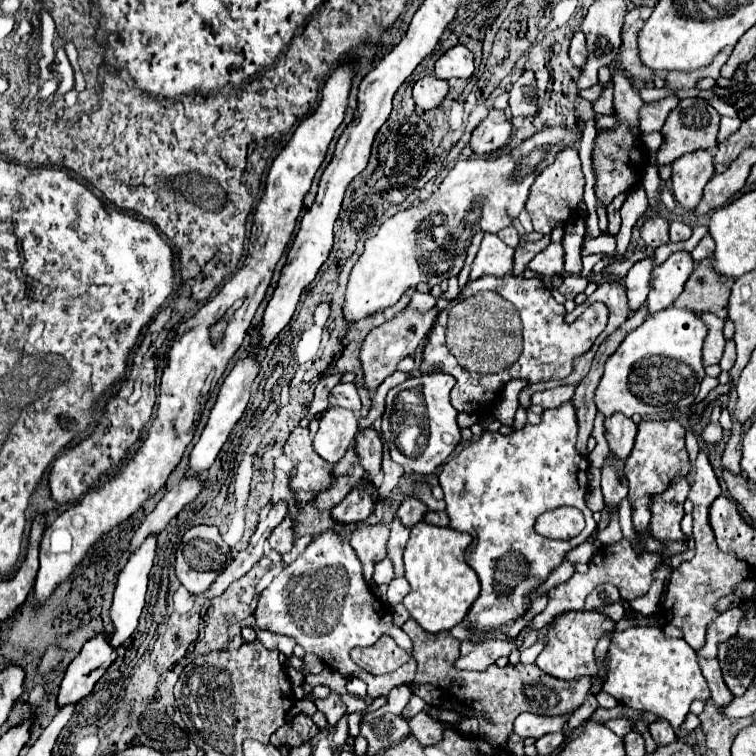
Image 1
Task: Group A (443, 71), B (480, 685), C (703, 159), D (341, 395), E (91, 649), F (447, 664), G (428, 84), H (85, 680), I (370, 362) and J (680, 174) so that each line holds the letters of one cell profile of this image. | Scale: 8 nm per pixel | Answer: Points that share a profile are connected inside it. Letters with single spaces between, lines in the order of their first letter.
A
B F
C J
D
E H
G
I

